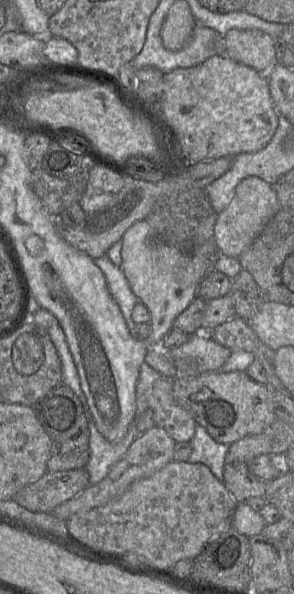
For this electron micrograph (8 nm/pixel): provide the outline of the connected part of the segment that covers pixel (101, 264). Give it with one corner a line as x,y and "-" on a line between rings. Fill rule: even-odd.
107,255
94,259
94,261
105,275
108,289
119,305
131,335
139,338
138,324
132,319
133,309
139,299
133,293
123,270
115,265

